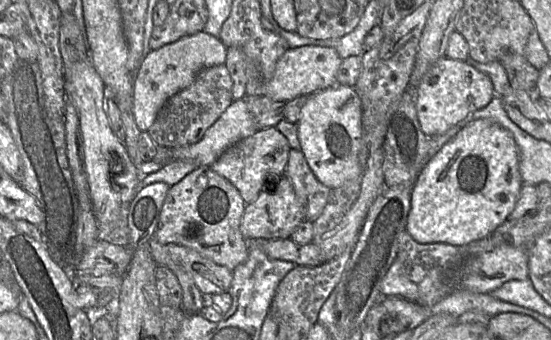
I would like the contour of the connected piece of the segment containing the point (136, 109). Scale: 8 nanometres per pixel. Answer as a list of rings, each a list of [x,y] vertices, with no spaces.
[[[204,31],[151,50],[142,60],[134,81],[132,114],[140,131],[147,132],[166,100],[190,86],[202,69],[225,64],[225,61],[225,45]]]

